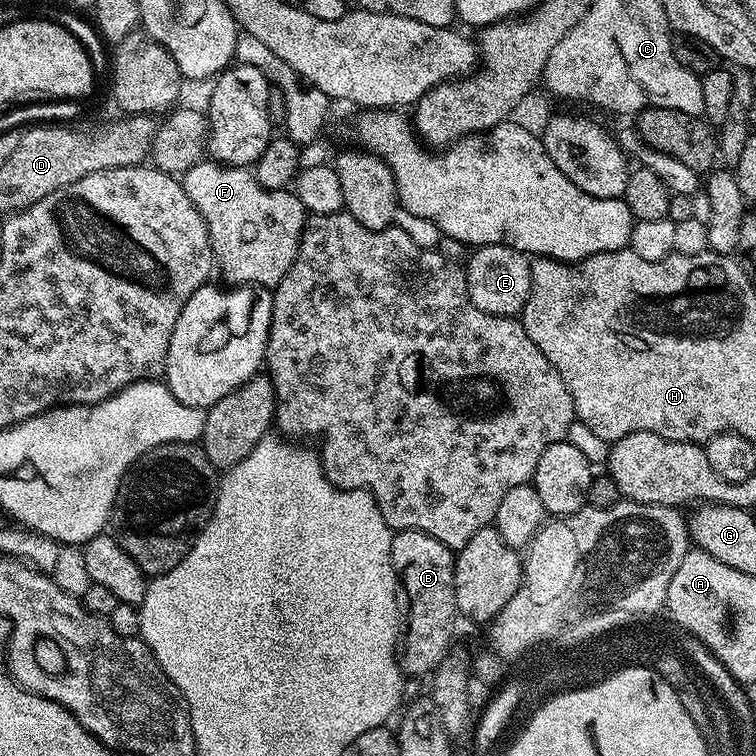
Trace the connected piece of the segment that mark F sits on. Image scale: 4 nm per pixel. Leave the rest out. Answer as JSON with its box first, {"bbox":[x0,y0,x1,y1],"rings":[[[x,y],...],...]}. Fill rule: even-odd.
{"bbox":[182,158,306,290],"rings":[[[205,158],[183,172],[182,183],[190,202],[194,202],[198,214],[202,214],[206,222],[208,240],[212,243],[212,254],[218,265],[218,272],[229,280],[227,283],[232,286],[257,284],[255,287],[260,290],[275,289],[282,278],[286,278],[290,266],[296,261],[300,239],[304,233],[306,213],[295,191],[263,188],[256,181],[251,167],[233,168],[230,164],[218,164],[211,158]]]}

